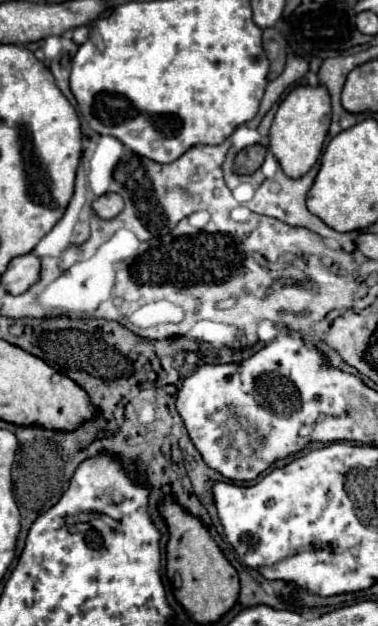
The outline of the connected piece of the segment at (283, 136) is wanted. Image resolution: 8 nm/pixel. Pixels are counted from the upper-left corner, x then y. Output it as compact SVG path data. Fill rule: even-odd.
M296 86L278 106L270 128L270 152L290 178L300 178L318 160L330 126L330 94L324 86Z

